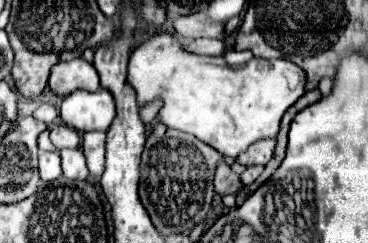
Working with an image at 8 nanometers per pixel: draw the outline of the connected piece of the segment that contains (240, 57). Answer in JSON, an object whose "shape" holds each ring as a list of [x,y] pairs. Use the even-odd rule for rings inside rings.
{"shape":[[[228,50],[226,52],[226,62],[230,64],[230,66],[238,66],[238,64],[244,64],[244,62],[248,62],[248,60],[252,60],[252,52],[246,52],[246,50],[242,50],[242,52],[236,52],[236,50]]]}

